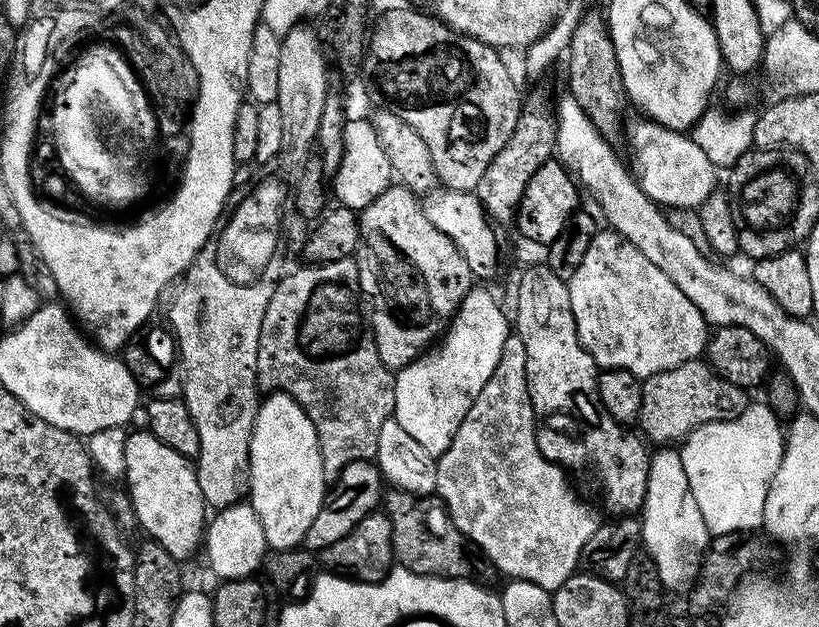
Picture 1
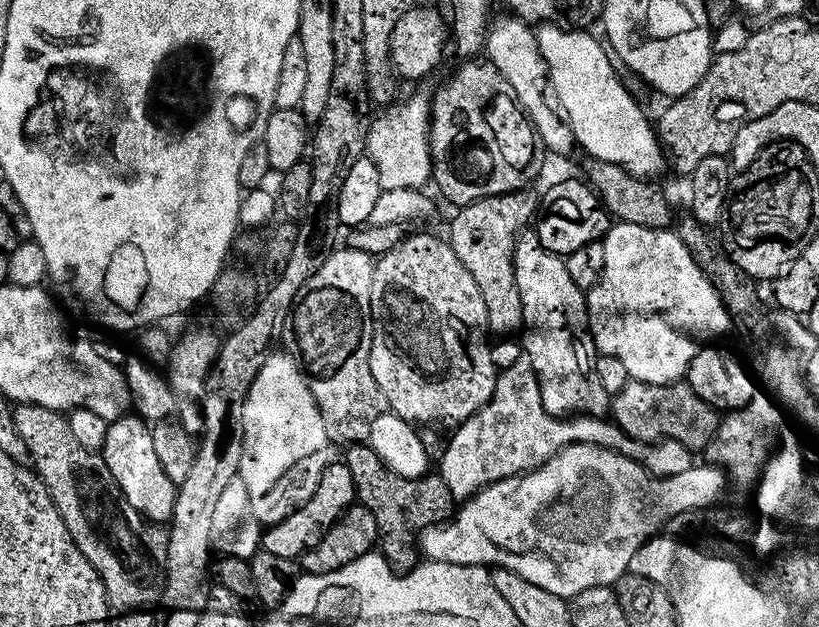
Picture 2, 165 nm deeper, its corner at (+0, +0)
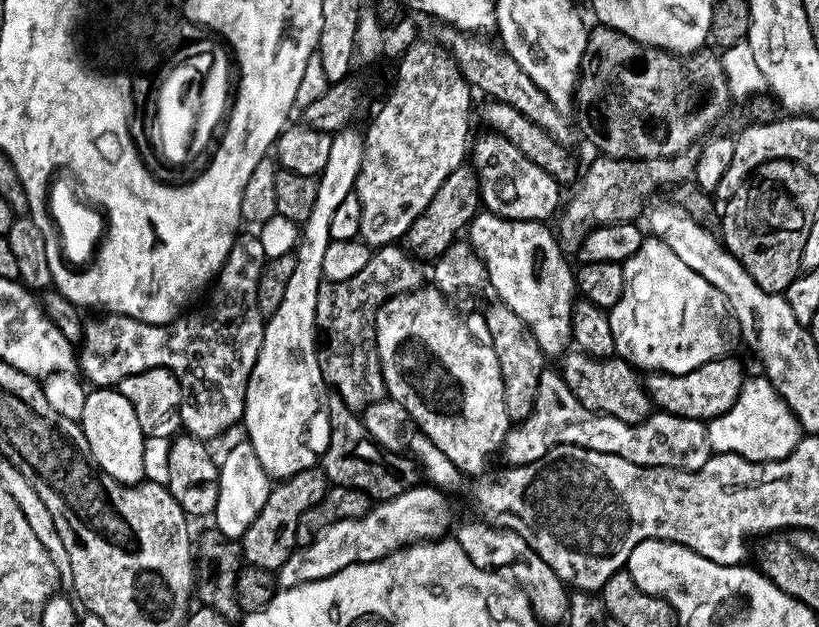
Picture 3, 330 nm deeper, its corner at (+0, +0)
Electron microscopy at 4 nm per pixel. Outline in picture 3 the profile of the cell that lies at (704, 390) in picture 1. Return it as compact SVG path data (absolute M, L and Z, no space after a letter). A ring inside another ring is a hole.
M569 350L564 353L559 364L558 371L564 377L566 386L570 386L574 398L578 398L578 402L582 402L582 406L586 406L587 410L610 415L633 425L642 423L653 414L654 405L645 381L642 379L641 373L633 368L627 360L593 359L585 352Z

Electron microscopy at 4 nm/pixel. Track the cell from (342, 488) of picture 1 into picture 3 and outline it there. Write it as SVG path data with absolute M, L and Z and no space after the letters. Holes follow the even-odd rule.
M319 466L307 468L290 478L279 481L269 491L266 506L262 506L262 510L258 510L258 518L254 518L254 522L250 522L246 534L239 539L243 563L275 573L298 547L296 543L298 518L302 518L302 514L306 514L306 510L310 510L310 506L322 502L329 487L326 474Z

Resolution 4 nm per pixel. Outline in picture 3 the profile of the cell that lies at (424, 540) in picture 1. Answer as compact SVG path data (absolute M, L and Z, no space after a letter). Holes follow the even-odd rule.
M335 394L329 395L326 400L326 412L328 408L328 449L319 457L319 467L323 468L329 485L346 486L354 490L362 490L372 497L373 501L379 502L398 498L408 488L415 488L421 483L422 472L415 459L398 452L386 452L375 440L369 436L363 419L351 408L342 402L342 398Z

